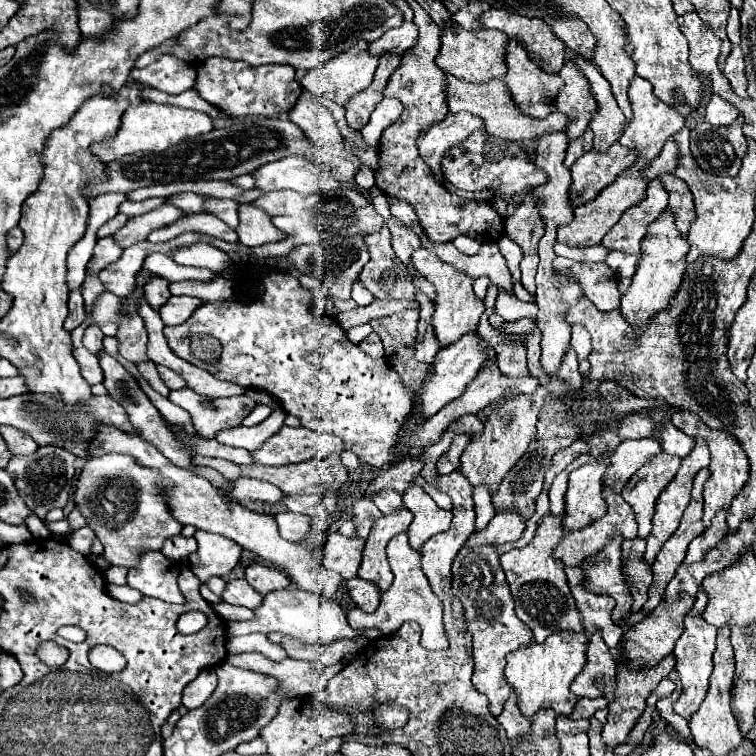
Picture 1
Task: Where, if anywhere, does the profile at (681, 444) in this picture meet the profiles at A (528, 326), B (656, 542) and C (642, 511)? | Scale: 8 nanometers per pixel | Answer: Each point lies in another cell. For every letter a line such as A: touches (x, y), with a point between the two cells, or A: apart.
A: apart
B: touches (691, 449)
C: touches (671, 454)

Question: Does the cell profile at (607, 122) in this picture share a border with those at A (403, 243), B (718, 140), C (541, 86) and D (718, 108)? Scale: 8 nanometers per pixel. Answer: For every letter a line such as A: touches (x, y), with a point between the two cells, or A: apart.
A: apart
B: apart
C: apart
D: apart

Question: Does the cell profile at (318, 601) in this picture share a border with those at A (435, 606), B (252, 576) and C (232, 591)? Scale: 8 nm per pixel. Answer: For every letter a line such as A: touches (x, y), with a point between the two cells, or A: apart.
A: touches (350, 624)
B: touches (277, 589)
C: touches (260, 604)

